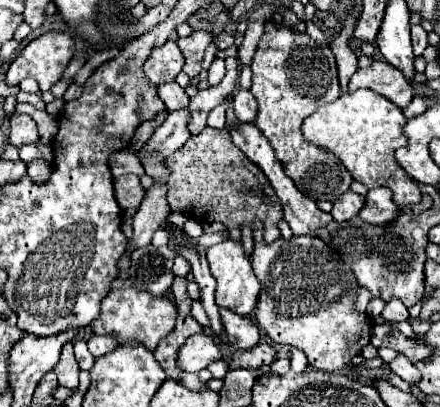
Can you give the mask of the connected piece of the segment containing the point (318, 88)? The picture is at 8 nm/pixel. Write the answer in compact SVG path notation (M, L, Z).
M267 22L265 34L259 40L253 64L253 86L251 92L257 98L259 114L255 126L265 134L281 160L285 174L295 182L295 186L311 200L335 202L345 194L353 182L341 160L311 142L305 142L301 132L301 122L319 110L321 106L335 102L339 98L337 64L329 46L319 46L309 34L297 32L283 24Z

